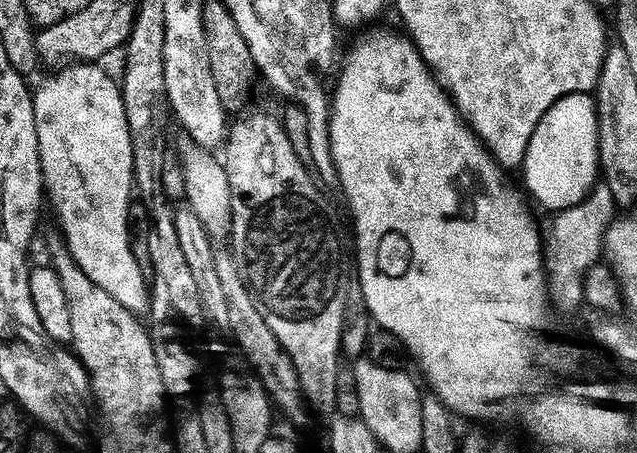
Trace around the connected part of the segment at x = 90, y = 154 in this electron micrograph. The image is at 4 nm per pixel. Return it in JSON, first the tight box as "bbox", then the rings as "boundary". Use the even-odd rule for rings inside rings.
{"bbox":[32,61,150,316],"boundary":[[[83,61],[73,63],[71,66],[64,66],[52,72],[52,76],[48,77],[32,94],[34,120],[36,124],[36,136],[39,148],[39,162],[43,180],[43,189],[50,200],[58,218],[60,228],[64,238],[64,245],[71,252],[75,263],[82,268],[82,272],[93,280],[96,287],[100,287],[110,293],[114,300],[118,300],[132,314],[144,316],[149,313],[150,308],[150,286],[146,279],[145,269],[137,262],[137,258],[133,254],[131,242],[131,230],[128,229],[128,212],[132,205],[130,199],[134,192],[134,166],[133,166],[133,150],[131,146],[129,128],[124,110],[122,91],[119,83],[102,68],[100,64],[91,61]]]}

